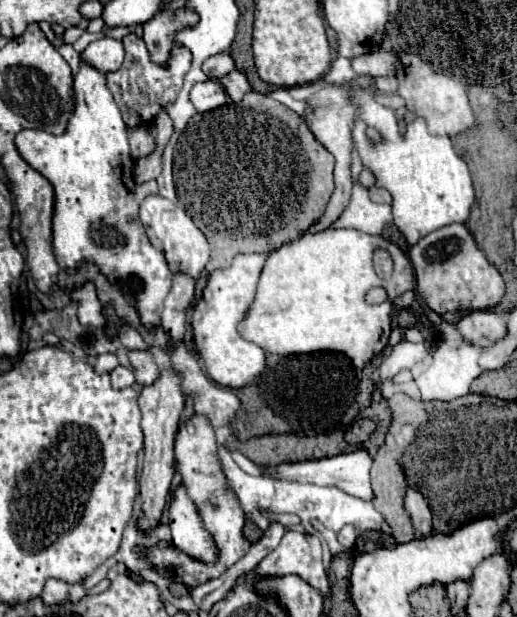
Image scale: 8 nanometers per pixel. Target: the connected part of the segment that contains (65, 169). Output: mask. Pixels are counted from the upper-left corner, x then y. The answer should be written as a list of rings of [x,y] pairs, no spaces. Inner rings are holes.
[[[80,62],[78,74],[74,76],[74,98],[76,108],[68,122],[68,130],[62,136],[48,134],[44,130],[22,130],[16,136],[16,148],[20,156],[38,170],[48,182],[54,186],[56,192],[56,208],[54,208],[54,254],[58,258],[58,264],[72,272],[82,260],[94,262],[100,266],[100,270],[110,280],[134,280],[142,288],[136,290],[136,308],[140,312],[140,320],[148,326],[160,324],[160,314],[164,306],[164,298],[172,284],[172,272],[168,268],[168,262],[160,250],[152,246],[152,242],[146,236],[146,230],[138,218],[138,206],[140,202],[158,192],[156,182],[136,184],[134,182],[134,160],[130,156],[128,138],[126,138],[126,124],[122,120],[120,108],[116,106],[112,92],[106,84],[106,74],[98,68]]]

